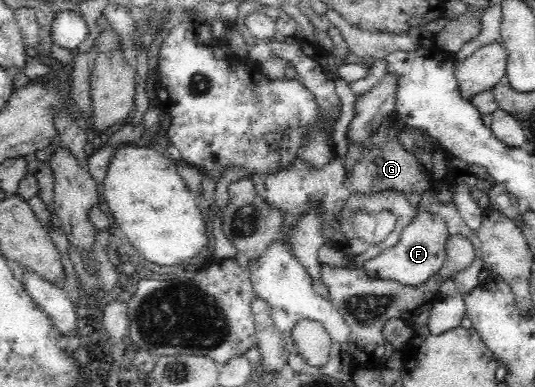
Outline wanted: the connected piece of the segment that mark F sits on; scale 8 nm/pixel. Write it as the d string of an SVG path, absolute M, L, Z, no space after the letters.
M437 210L419 211L409 225L403 228L401 239L391 249L385 249L381 255L365 263L365 273L377 279L392 279L401 285L415 287L422 285L437 275L445 262L445 243L448 238L448 224Z

